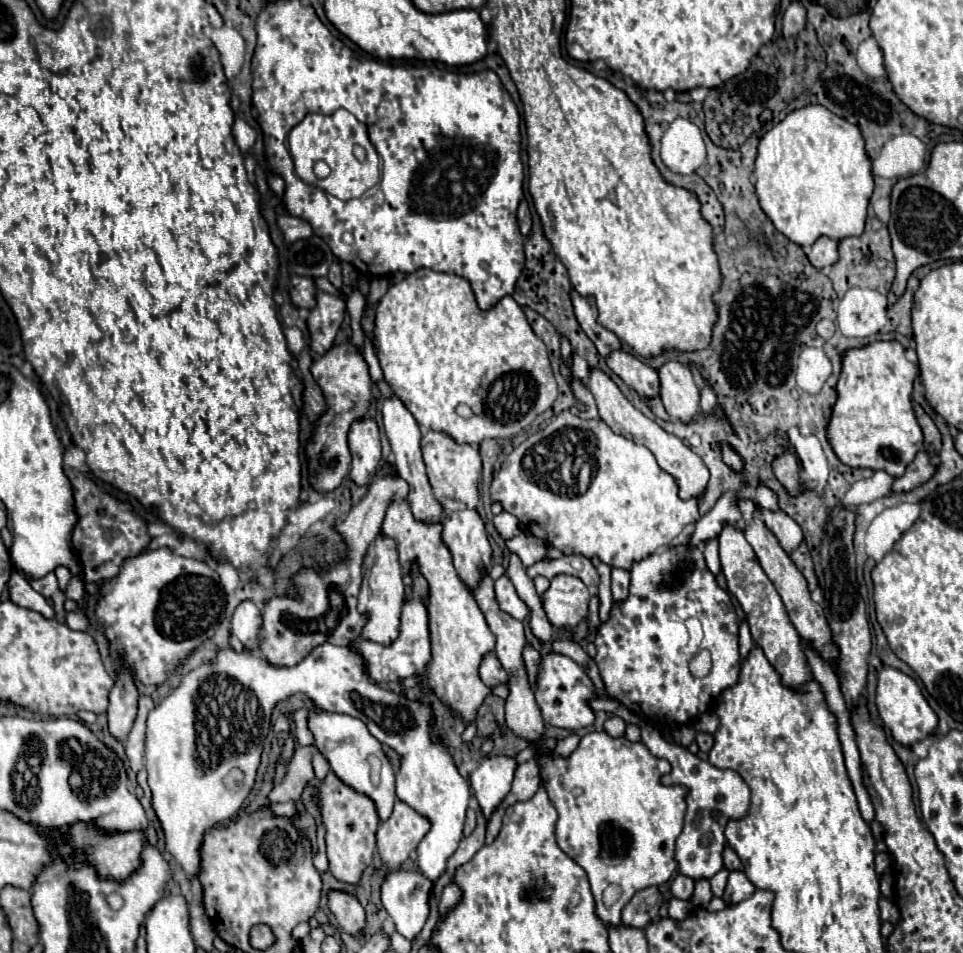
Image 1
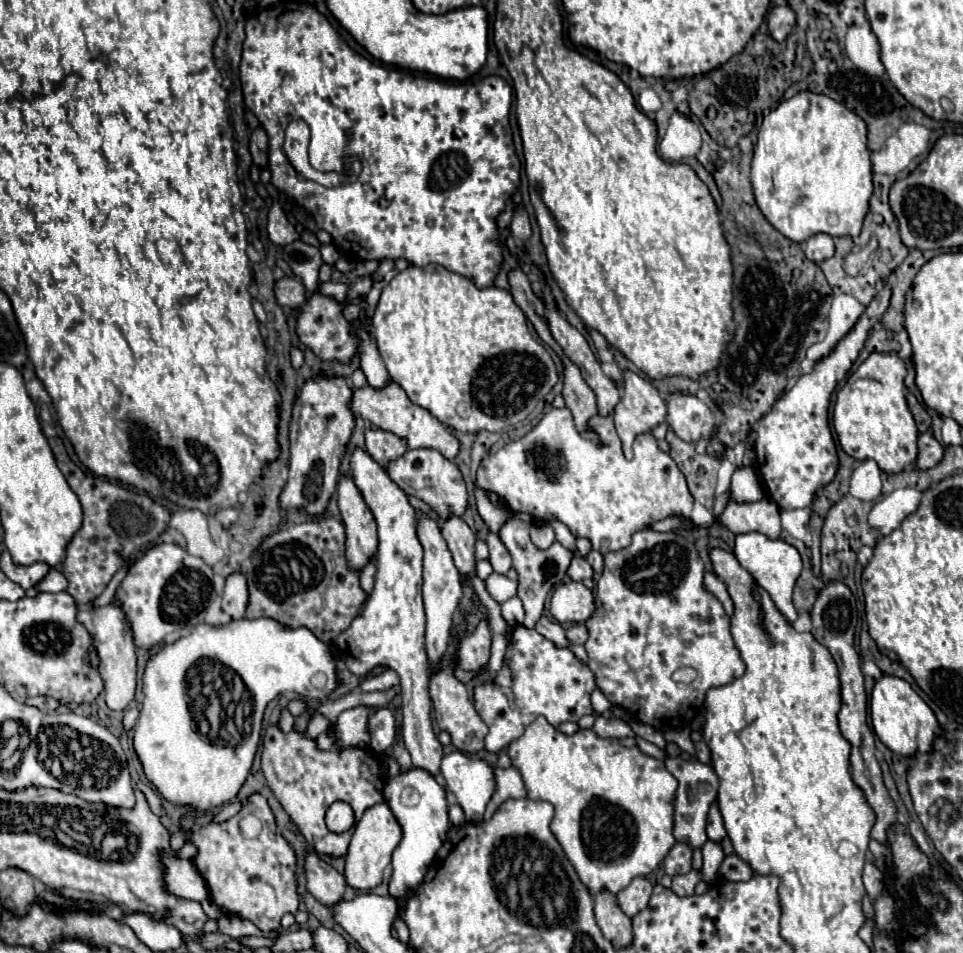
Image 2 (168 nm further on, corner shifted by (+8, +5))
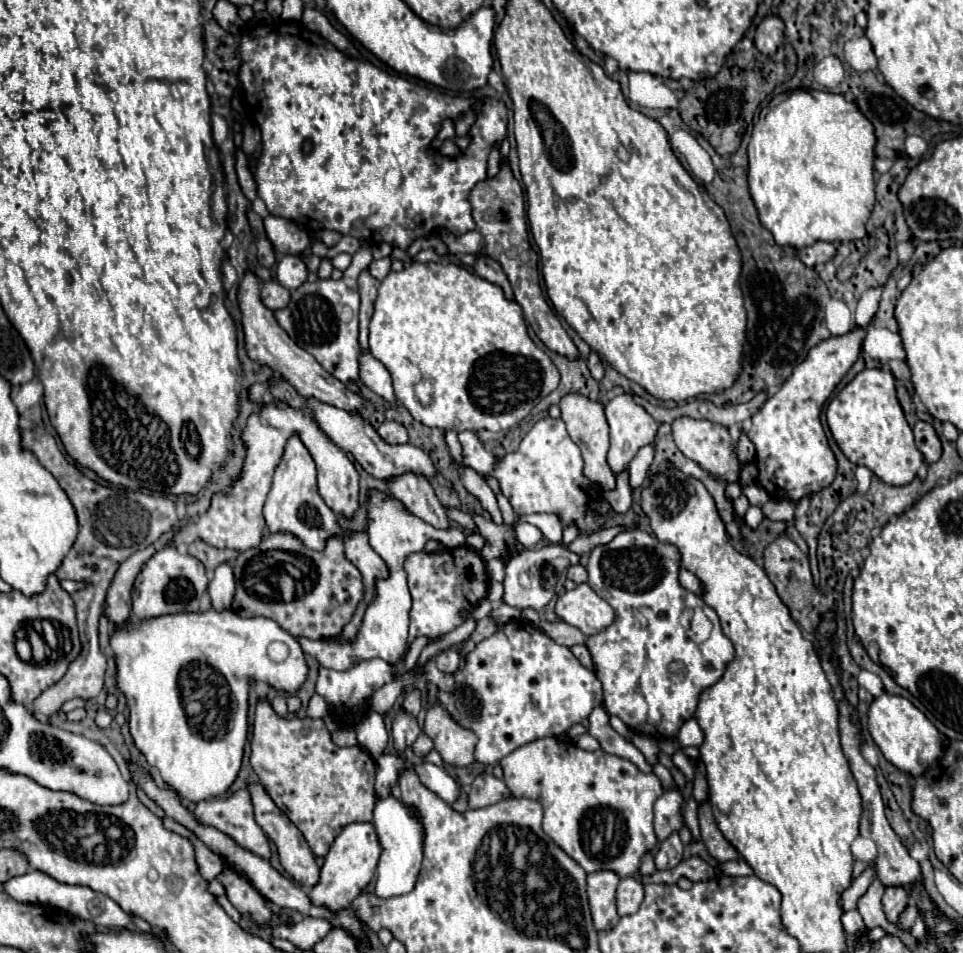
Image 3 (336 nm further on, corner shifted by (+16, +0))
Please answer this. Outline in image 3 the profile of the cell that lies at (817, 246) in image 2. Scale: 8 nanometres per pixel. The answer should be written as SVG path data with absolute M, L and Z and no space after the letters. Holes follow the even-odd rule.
M816 242L812 246L806 246L800 250L800 260L806 264L806 266L818 266L818 264L824 264L828 262L832 256L836 254L836 248L830 244L830 242Z

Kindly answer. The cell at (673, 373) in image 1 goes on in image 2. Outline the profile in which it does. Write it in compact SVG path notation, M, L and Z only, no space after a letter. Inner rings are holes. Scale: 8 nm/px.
M682 393L670 395L666 423L682 441L688 443L696 443L702 437L712 437L718 431L718 421L708 405L694 395Z

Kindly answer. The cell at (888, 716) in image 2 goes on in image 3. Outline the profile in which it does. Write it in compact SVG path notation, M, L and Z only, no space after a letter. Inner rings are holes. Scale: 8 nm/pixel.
M884 692L882 696L874 698L868 708L868 730L884 758L898 770L912 776L924 774L942 754L940 732L936 730L936 726L910 700L896 694Z

